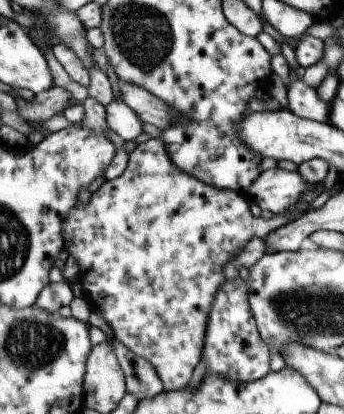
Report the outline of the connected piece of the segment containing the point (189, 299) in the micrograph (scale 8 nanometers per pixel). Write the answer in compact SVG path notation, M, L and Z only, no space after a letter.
M161 137L157 139L150 139L145 143L140 143L138 148L129 154L129 163L126 172L115 179L105 180L103 184L91 194L90 200L85 204L79 203L70 216L66 218L64 224L64 248L68 252L69 256L78 260L78 266L80 266L79 279L84 287L84 292L81 298L88 304L89 308L93 311L98 309L100 314L104 317L104 320L108 323L115 340L125 344L136 354L146 358L148 362L152 363L152 366L158 371L158 376L164 384L166 391L178 391L180 389L187 388L190 384L190 378L196 370L196 366L200 364L200 360L204 358L204 340L206 340L206 330L208 330L208 316L214 308L214 300L216 300L216 292L222 288L222 284L226 282L226 276L224 276L224 266L226 263L230 263L230 259L238 255L238 252L243 250L244 246L257 237L260 240L264 240L268 234L276 231L280 227L292 223L301 217L301 214L296 211L286 211L282 214L275 214L269 220L262 218L262 216L256 217L250 210L250 203L245 198L245 195L240 192L234 192L234 190L220 190L216 186L210 186L198 178L194 178L192 174L184 172L184 170L178 168L168 150L166 150L166 144Z

